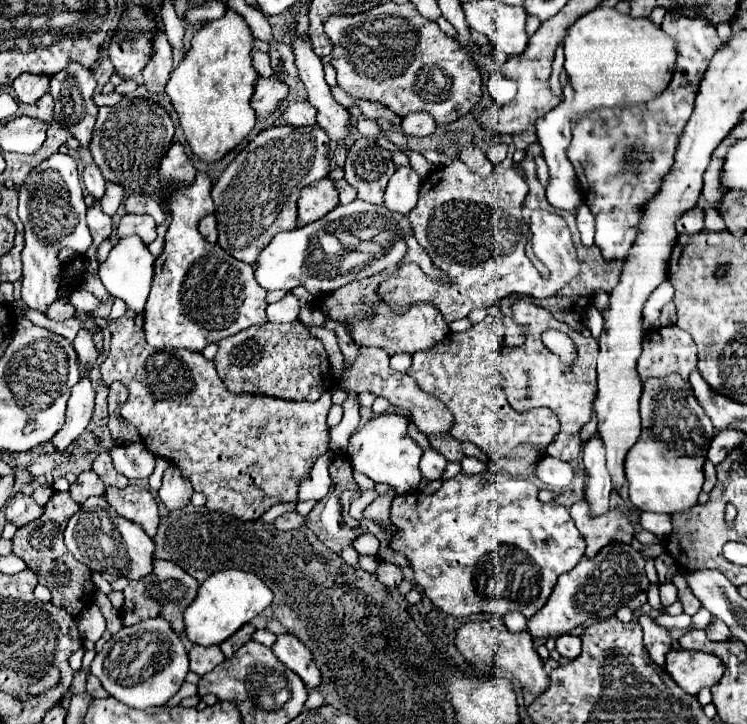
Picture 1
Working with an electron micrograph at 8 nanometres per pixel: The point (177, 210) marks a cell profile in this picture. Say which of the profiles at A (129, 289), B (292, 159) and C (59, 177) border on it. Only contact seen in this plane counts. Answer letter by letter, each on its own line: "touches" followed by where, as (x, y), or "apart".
A: touches (150, 286)
B: touches (232, 255)
C: apart

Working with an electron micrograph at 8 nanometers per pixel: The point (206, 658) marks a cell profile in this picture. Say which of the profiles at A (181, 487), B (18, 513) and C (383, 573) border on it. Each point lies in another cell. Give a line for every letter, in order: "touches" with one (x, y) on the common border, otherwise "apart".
A: apart
B: apart
C: apart

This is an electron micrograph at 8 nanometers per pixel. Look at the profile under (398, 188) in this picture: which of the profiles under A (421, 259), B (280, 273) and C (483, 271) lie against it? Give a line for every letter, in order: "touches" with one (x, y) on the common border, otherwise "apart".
A: apart
B: touches (394, 211)
C: touches (417, 197)

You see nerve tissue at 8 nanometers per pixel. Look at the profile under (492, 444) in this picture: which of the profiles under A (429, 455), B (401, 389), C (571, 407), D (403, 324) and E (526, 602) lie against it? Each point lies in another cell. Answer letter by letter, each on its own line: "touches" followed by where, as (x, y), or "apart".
A: apart
B: touches (435, 396)
C: touches (531, 409)
D: touches (431, 345)
E: touches (513, 476)

